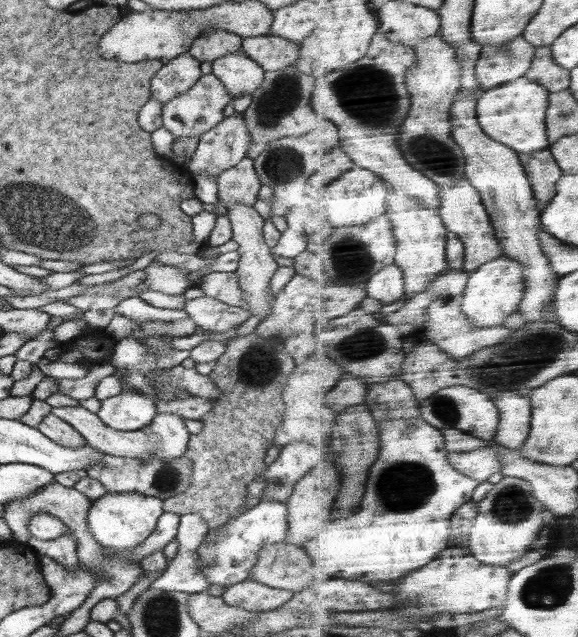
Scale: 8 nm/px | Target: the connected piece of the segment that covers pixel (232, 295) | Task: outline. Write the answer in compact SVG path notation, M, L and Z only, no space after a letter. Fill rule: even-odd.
M210 271L199 284L205 295L226 305L249 310L236 271Z

